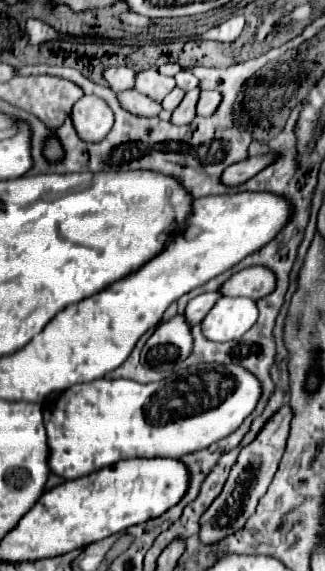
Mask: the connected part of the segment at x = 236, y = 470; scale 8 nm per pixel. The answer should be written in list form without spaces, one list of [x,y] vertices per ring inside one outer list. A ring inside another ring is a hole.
[[[282,405],[260,429],[256,439],[240,449],[240,455],[236,463],[230,469],[230,475],[224,483],[222,493],[214,499],[214,503],[206,509],[206,513],[200,519],[200,539],[204,543],[216,543],[218,539],[224,539],[228,533],[234,533],[244,527],[246,519],[256,511],[256,505],[260,497],[266,493],[268,485],[272,483],[278,463],[284,455],[288,433],[290,433],[290,421],[294,417],[294,411],[290,405]]]

